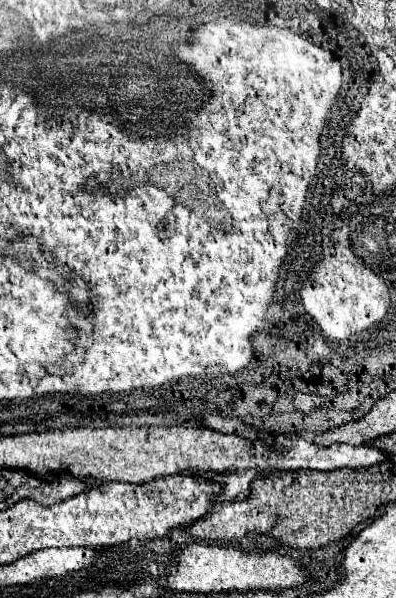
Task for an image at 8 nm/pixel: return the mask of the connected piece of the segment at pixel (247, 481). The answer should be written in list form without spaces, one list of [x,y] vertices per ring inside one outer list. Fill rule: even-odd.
[[[245,469],[245,471],[235,471],[235,473],[213,473],[213,481],[225,485],[223,493],[219,493],[215,505],[219,503],[229,503],[243,497],[249,497],[251,491],[251,481],[255,479],[255,469]]]

